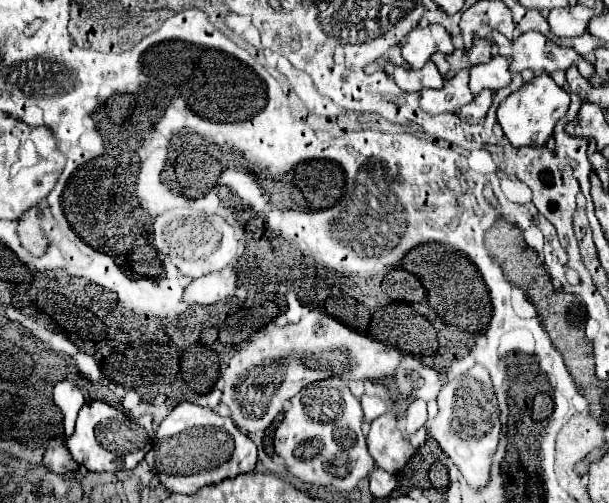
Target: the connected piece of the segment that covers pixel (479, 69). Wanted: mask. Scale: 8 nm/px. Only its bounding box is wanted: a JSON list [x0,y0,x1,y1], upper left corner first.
[471,55,511,95]

